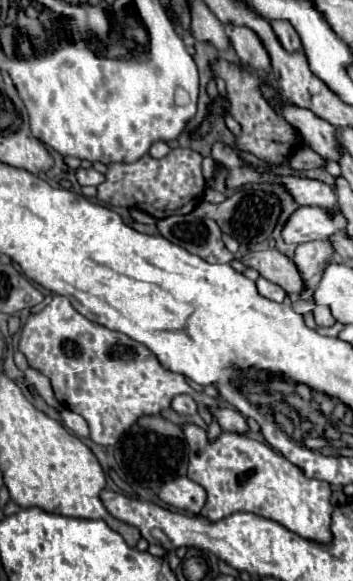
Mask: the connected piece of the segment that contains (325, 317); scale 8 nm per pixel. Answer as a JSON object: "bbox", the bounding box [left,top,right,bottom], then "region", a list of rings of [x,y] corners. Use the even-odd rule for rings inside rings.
{"bbox":[313,307,335,327],"region":[[[315,307],[313,315],[315,315],[317,327],[331,327],[331,325],[335,325],[335,317],[331,315],[331,311],[327,307]]]}

